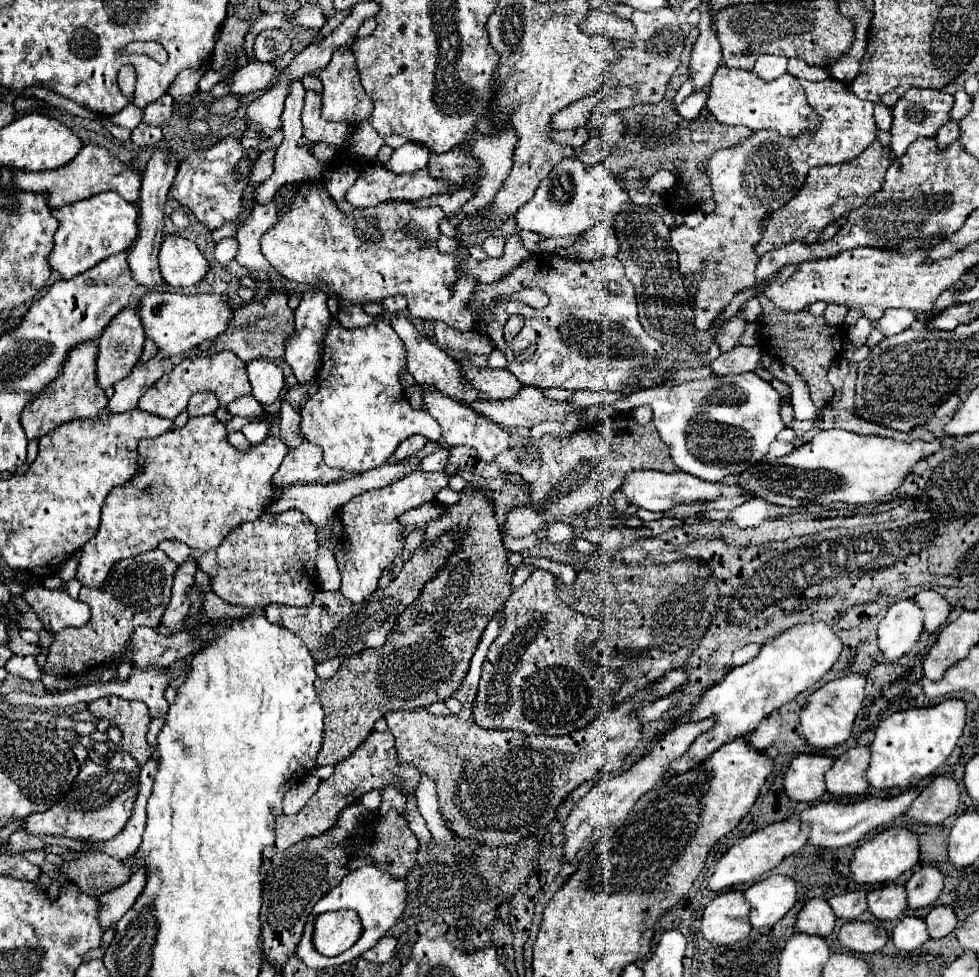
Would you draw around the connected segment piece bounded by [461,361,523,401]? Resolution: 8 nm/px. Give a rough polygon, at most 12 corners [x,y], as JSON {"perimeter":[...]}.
{"perimeter":[[461,363],[487,399],[511,399],[521,383],[507,369]]}

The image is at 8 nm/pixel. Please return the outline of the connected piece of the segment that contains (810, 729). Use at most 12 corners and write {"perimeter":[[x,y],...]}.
{"perimeter":[[865,677],[813,691],[801,709],[807,743],[821,751],[851,737]]}

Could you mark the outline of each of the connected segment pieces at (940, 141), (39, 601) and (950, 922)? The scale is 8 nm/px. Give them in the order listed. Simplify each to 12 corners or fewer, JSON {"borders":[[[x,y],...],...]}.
{"borders":[[[955,121],[945,123],[937,135],[937,151],[945,151],[959,137]],[[31,583],[23,599],[43,627],[63,631],[91,619],[89,605],[65,589]],[[933,907],[925,917],[929,937],[941,939],[955,929],[953,909]]]}

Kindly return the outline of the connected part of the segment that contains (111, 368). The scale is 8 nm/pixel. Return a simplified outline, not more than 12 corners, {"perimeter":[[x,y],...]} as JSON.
{"perimeter":[[135,307],[97,339],[97,383],[109,389],[133,371],[145,335]]}

